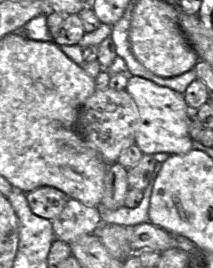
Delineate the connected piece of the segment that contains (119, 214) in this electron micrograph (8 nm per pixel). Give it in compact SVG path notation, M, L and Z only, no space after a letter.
M169 153L153 154L157 161L150 182L143 191L143 199L135 208L120 207L116 210L101 210L100 218L104 224L118 224L122 226L135 226L149 221L149 205L153 186L155 184L162 163L171 155Z

